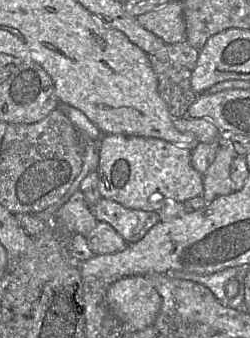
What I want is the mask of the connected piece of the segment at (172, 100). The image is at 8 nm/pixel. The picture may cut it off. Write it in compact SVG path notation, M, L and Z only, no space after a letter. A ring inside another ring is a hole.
M186 40L165 44L152 54L147 54L158 80L158 92L167 104L173 118L186 114L198 95L190 85L199 51Z

